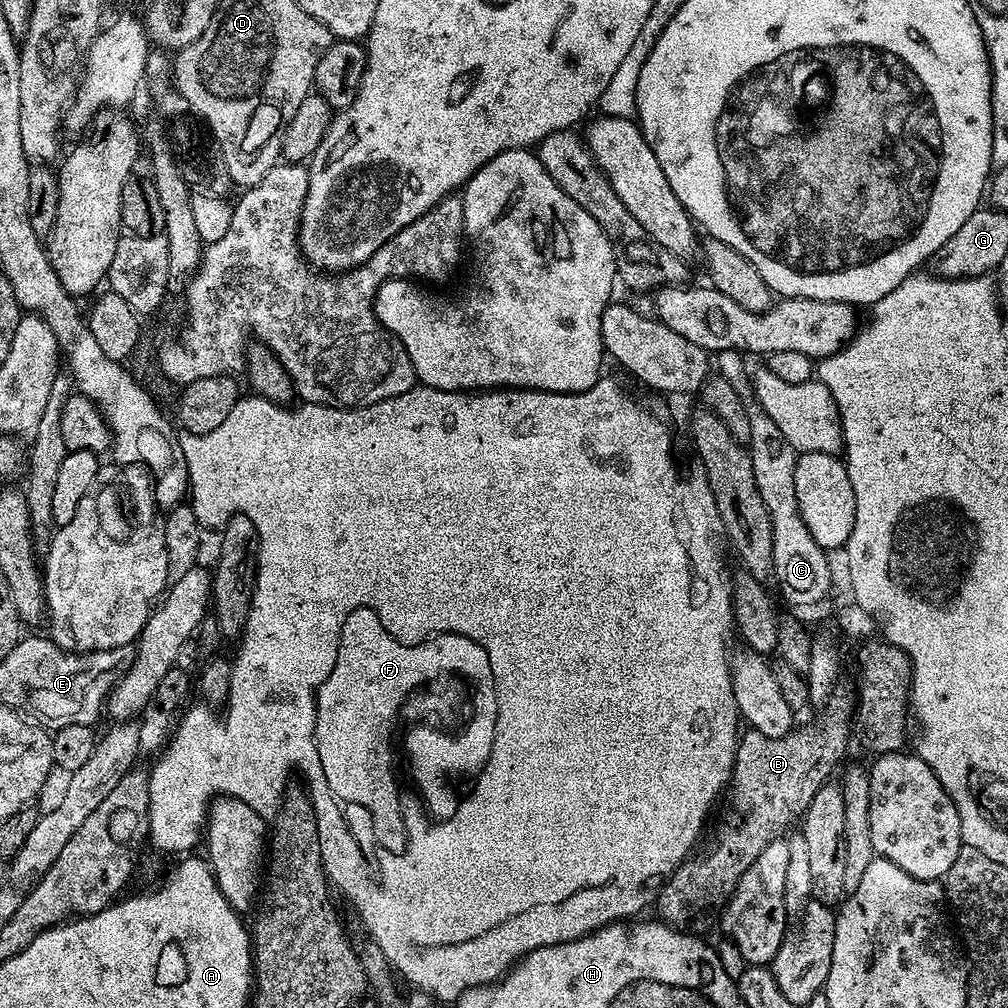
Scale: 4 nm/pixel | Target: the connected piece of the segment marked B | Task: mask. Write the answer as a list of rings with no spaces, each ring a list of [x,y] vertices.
[[[843,686],[837,687],[824,707],[819,709],[817,716],[820,717],[817,718],[813,728],[797,727],[781,740],[768,740],[764,734],[758,734],[758,730],[753,728],[748,728],[739,737],[736,745],[736,761],[732,767],[730,781],[732,797],[728,800],[728,813],[725,814],[724,821],[717,826],[716,837],[713,838],[704,860],[695,860],[695,858],[685,860],[665,880],[654,905],[654,911],[657,912],[655,915],[663,923],[680,932],[693,934],[708,934],[704,932],[710,931],[712,927],[715,929],[742,874],[750,870],[758,854],[762,854],[762,850],[766,850],[770,842],[781,839],[789,831],[787,828],[795,820],[797,823],[803,817],[804,811],[810,806],[810,798],[814,798],[814,794],[818,794],[818,790],[833,779],[832,771],[836,767],[837,769],[841,767],[840,759],[848,752],[848,735],[851,732],[853,735],[854,732],[853,693],[851,696]]]

